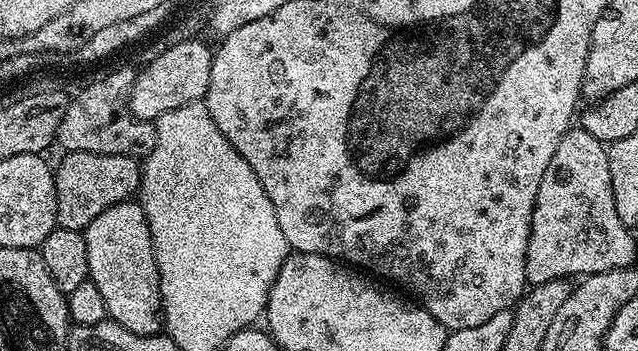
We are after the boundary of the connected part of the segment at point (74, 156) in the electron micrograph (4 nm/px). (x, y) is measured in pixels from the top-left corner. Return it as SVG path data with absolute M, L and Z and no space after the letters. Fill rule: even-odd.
M70 151L60 156L61 164L56 164L53 180L55 181L55 197L57 198L57 221L58 224L72 231L84 232L87 225L91 225L91 221L95 221L95 217L99 217L99 213L103 213L103 209L111 209L111 205L119 205L120 203L132 200L141 189L141 168L142 164L136 159L127 157L126 155L112 155L111 153L75 153Z

